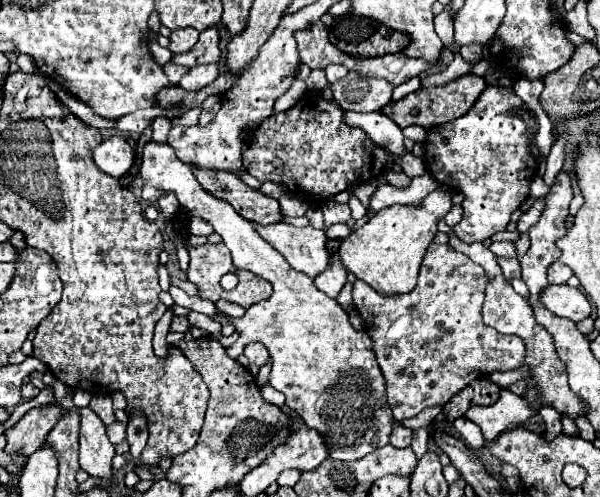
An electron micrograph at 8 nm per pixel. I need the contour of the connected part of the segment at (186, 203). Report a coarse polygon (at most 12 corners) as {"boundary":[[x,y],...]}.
{"boundary":[[145,144],[143,200],[173,192],[273,296],[233,324],[329,458],[389,444],[371,338],[169,144]]}

